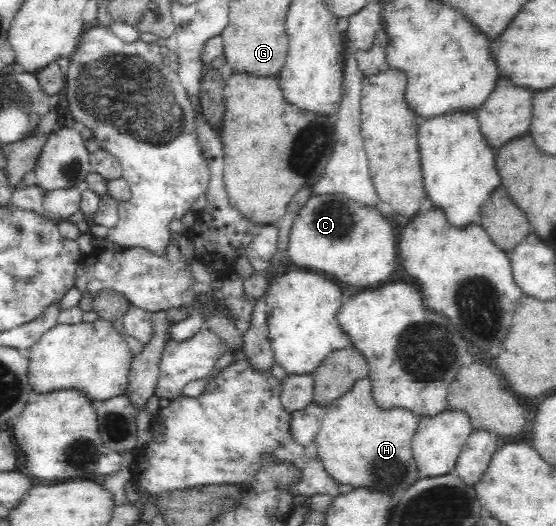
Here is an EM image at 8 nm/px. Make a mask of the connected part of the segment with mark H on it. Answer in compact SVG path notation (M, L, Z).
M369 379L358 380L350 392L325 410L323 424L315 438L317 458L336 484L388 494L391 498L394 489L407 489L418 482L419 468L412 448L418 419L400 408L390 412L380 410L372 396Z

